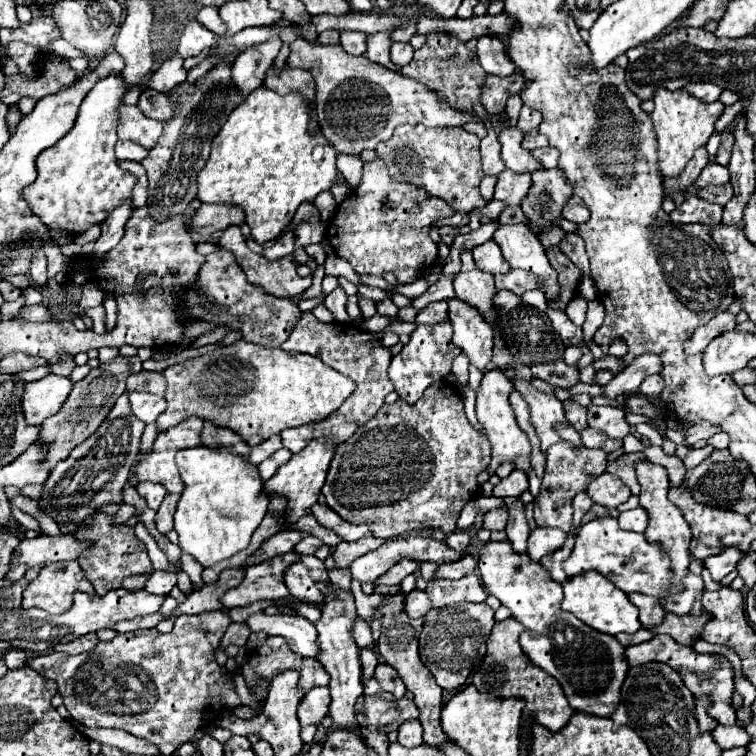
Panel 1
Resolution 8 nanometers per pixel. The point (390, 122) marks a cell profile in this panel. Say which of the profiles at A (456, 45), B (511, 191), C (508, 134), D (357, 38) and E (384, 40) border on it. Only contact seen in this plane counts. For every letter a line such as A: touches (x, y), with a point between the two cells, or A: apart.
A: touches (435, 95)
B: apart
C: apart
D: touches (350, 53)
E: touches (381, 65)

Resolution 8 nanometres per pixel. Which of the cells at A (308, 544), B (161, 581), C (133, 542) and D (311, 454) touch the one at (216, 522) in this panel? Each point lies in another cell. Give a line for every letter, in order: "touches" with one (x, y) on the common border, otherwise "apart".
A: apart
B: apart
C: apart
D: touches (263, 490)

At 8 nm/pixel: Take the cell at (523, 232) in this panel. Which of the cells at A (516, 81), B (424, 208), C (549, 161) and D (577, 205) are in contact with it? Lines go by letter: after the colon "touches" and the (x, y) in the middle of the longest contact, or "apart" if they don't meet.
A: apart
B: apart
C: apart
D: apart

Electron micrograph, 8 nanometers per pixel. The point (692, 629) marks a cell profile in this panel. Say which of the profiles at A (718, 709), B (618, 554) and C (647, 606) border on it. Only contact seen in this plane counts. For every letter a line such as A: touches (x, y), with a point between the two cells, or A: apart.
A: touches (674, 638)
B: touches (677, 615)
C: touches (661, 623)

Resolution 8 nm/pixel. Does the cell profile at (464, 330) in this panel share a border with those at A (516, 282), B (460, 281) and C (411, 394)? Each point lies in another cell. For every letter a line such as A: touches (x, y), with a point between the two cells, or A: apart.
A: apart
B: touches (476, 309)
C: touches (451, 336)

